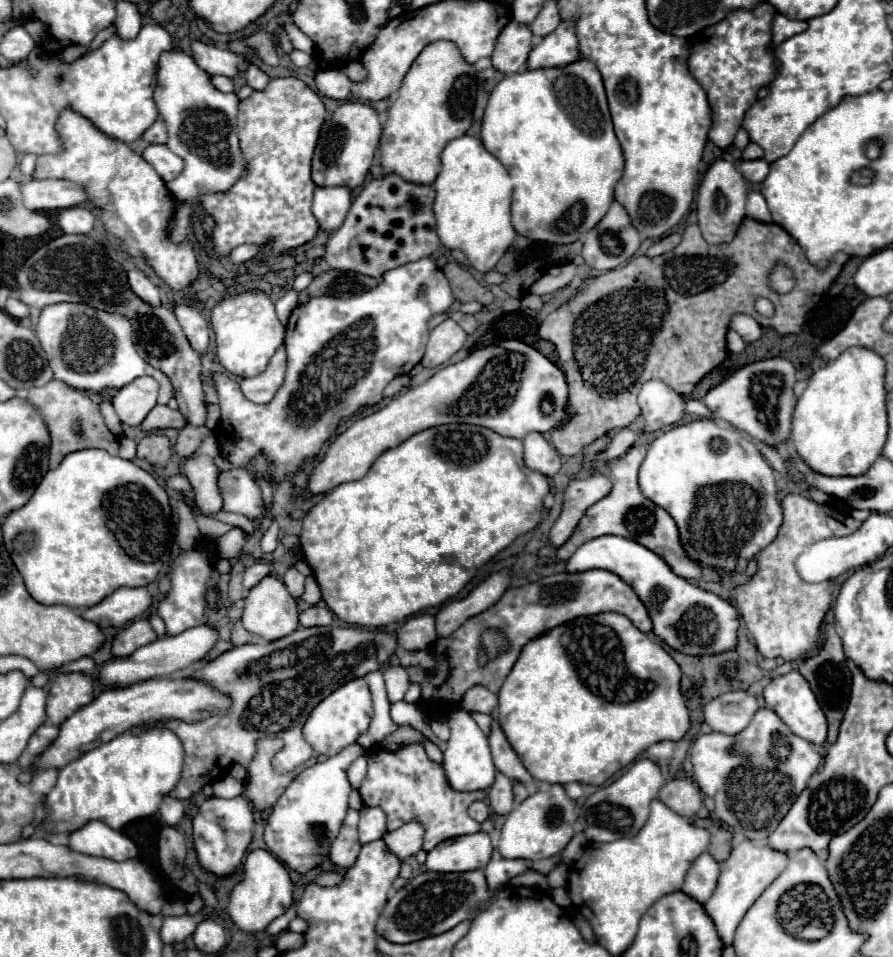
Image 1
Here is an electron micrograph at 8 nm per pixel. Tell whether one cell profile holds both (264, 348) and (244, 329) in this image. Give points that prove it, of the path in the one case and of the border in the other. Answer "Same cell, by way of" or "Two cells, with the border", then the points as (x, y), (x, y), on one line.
Same cell, by way of (254, 339)

